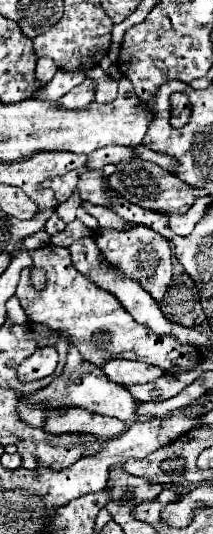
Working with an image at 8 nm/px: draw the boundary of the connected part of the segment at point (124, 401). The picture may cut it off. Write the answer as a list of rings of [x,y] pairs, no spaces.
[[[70,345],[68,363],[64,367],[64,373],[58,379],[54,379],[46,389],[36,391],[32,395],[24,395],[24,397],[30,399],[32,403],[42,403],[42,405],[48,403],[48,409],[52,409],[52,407],[60,407],[60,409],[82,407],[92,413],[116,415],[120,421],[134,421],[136,419],[136,401],[130,395],[130,391],[118,383],[112,383],[100,367],[80,361],[80,353],[74,345]]]

